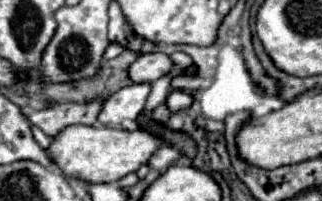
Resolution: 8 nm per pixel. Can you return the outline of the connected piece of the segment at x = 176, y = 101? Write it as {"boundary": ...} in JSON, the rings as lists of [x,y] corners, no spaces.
{"boundary":[[[175,90],[175,92],[171,92],[169,98],[167,98],[167,106],[169,106],[169,110],[177,112],[177,110],[181,110],[181,108],[187,108],[187,106],[191,104],[191,100],[193,100],[193,98],[191,98],[189,94],[183,94],[183,92]]]}

